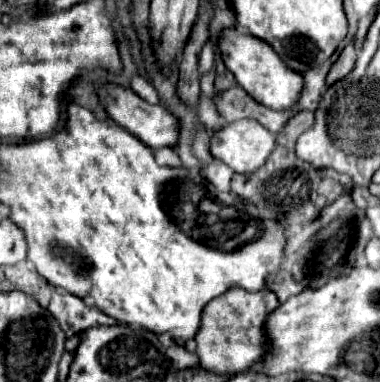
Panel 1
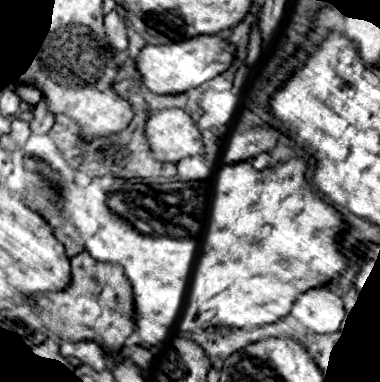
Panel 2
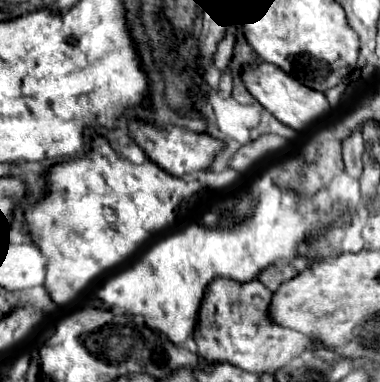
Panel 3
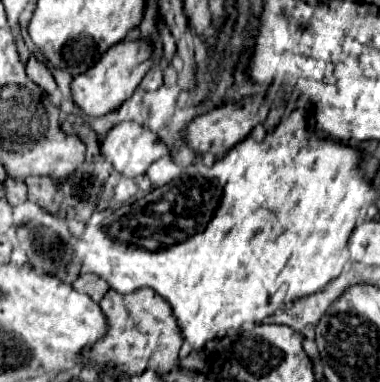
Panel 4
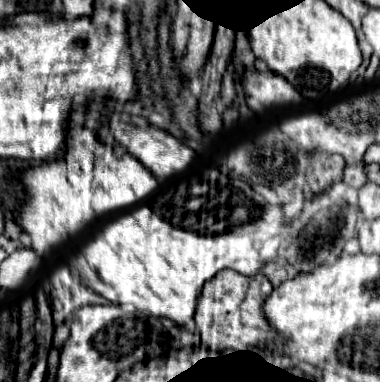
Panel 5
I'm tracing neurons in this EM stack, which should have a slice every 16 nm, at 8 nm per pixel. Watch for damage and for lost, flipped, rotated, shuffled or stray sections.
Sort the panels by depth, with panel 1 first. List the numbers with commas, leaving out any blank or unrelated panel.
1, 5, 4, 2, 3

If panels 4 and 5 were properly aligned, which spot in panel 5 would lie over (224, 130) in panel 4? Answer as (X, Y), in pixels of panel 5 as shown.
(158, 154)

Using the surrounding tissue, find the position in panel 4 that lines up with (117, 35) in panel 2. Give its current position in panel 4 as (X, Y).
(43, 81)

